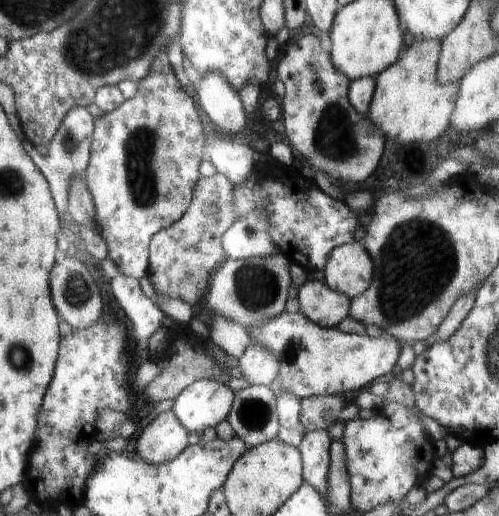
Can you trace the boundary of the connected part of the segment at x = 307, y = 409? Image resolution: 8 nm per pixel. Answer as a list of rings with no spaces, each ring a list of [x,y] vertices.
[[[315,395],[300,400],[300,428],[307,431],[329,429],[346,404],[340,395]]]

